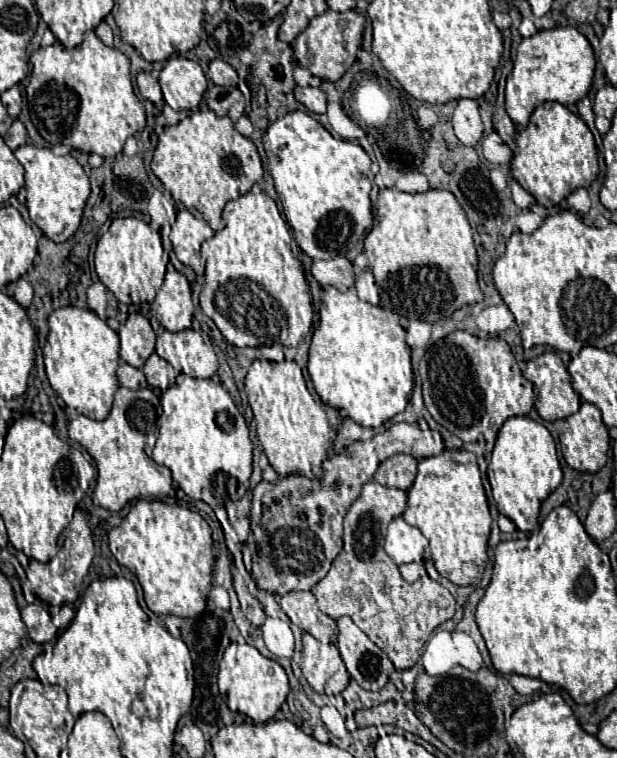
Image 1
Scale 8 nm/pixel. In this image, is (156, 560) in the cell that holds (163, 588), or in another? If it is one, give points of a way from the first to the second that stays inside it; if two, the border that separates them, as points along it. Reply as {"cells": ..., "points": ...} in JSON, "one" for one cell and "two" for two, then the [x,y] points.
{"cells":"one","points":[[166,572]]}

